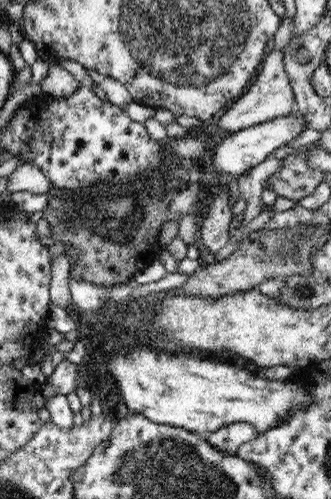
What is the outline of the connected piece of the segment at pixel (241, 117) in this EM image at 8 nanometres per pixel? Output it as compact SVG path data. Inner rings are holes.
M276 44L271 53L264 59L264 65L258 73L258 79L246 93L243 94L232 105L232 109L228 109L228 113L224 113L224 117L218 117L216 125L222 133L238 132L256 125L261 125L276 119L276 117L286 116L291 113L292 103L295 101L294 91L291 82L285 72L283 64L283 54L276 49Z

